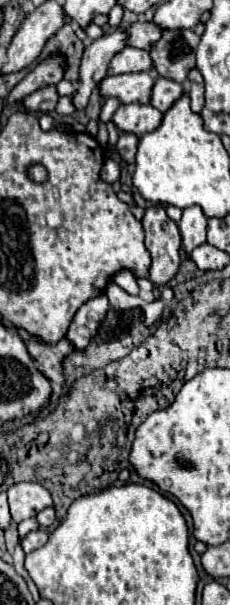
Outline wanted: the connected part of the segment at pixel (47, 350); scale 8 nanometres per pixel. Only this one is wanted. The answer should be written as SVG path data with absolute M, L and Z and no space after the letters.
M61 338L53 346L27 342L27 350L31 352L33 358L37 358L37 362L43 364L45 376L49 376L53 384L61 386L63 384L63 378L61 378L61 358L65 358L65 354L69 354L69 350L73 350L71 342L67 338Z

